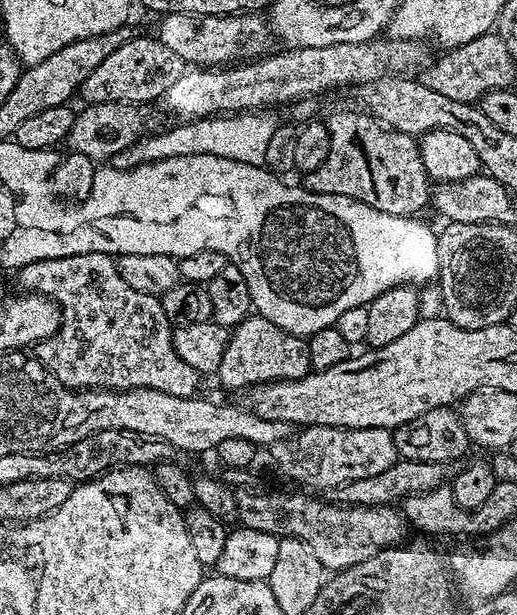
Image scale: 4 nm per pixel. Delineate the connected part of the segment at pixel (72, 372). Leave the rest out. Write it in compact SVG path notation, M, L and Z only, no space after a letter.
M94 252L93 254L73 254L65 258L53 258L52 260L33 262L18 269L17 276L19 276L20 284L18 287L28 292L38 292L41 296L47 296L50 300L58 304L61 313L59 329L48 340L43 340L41 343L34 345L33 355L35 359L40 360L66 388L72 390L114 390L117 392L127 392L131 388L144 388L145 390L161 390L161 394L195 396L198 393L201 373L193 370L193 366L188 366L181 359L181 354L177 354L177 350L173 346L173 326L169 322L169 318L165 318L162 299L157 296L150 296L149 294L140 294L138 290L132 290L121 279L121 274L117 270L115 261L116 257L107 256L104 252Z

